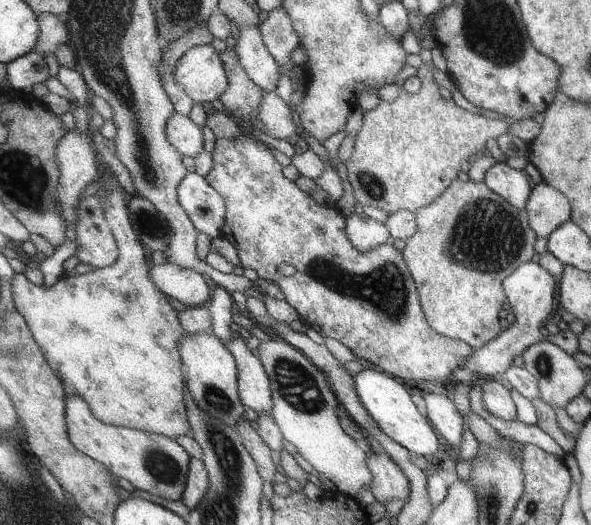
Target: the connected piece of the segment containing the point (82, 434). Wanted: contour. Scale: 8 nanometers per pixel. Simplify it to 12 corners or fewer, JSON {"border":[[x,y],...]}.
{"border":[[66,396],[77,450],[135,488],[183,496],[192,458],[178,439],[101,422]]}

